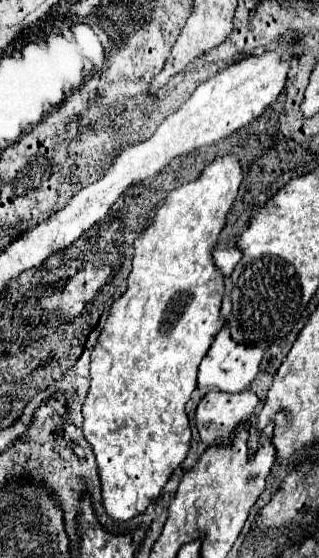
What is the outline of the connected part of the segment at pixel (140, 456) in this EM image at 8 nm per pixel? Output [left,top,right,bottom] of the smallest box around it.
[82,155,242,521]

